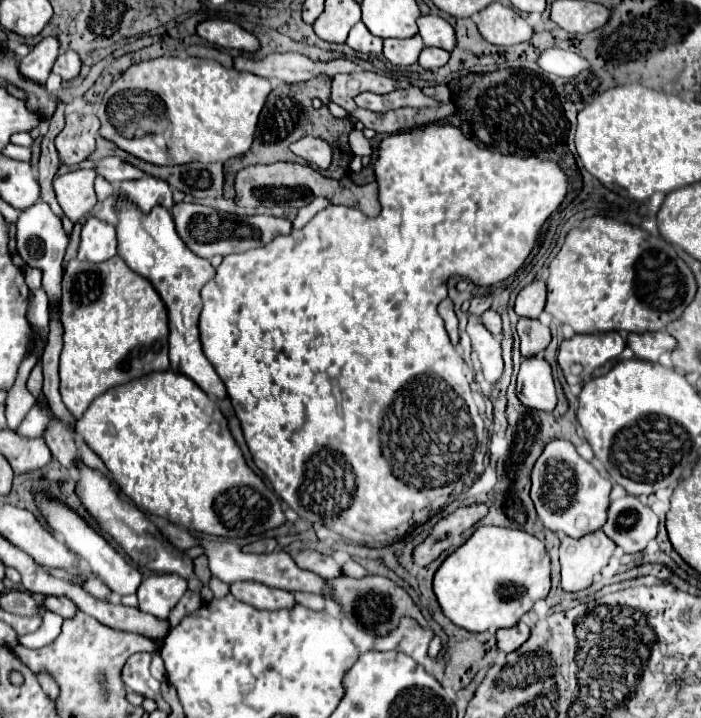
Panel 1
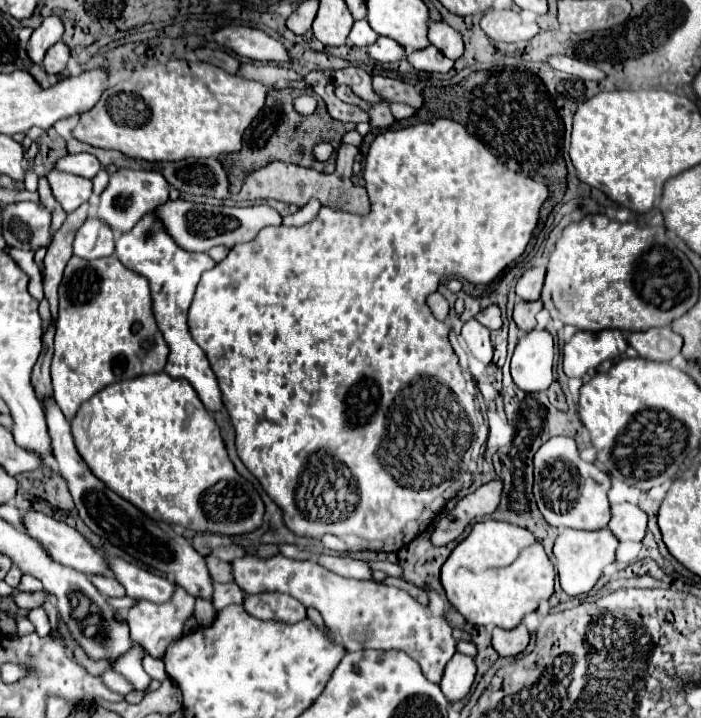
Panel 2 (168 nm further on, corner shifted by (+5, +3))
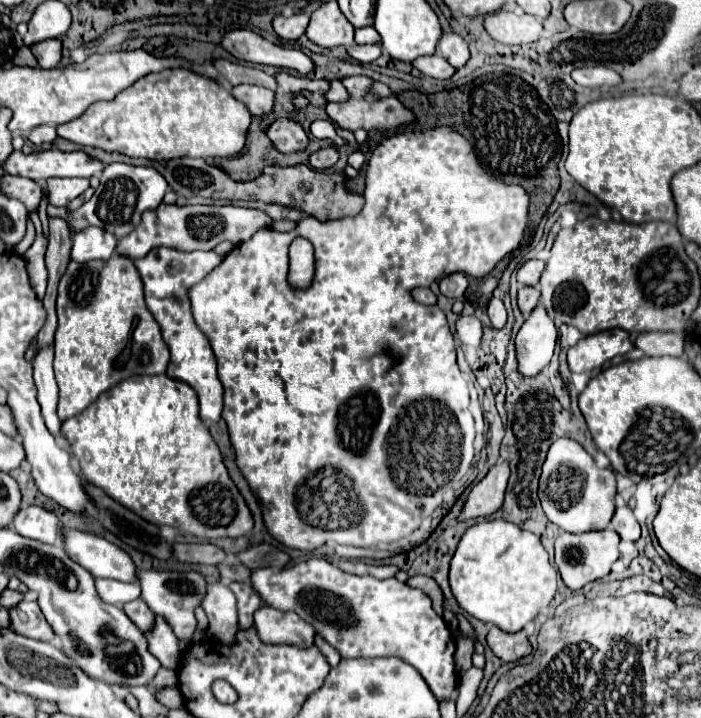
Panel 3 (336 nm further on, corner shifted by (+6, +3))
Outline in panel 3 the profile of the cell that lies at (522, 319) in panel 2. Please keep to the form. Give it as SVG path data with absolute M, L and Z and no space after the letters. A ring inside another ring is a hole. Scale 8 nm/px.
M520 287L518 291L518 307L524 315L528 315L540 301L540 289L538 287Z

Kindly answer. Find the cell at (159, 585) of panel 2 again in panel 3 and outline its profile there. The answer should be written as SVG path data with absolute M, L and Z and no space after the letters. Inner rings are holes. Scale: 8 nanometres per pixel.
M142 571L138 573L138 583L142 587L142 599L154 611L154 615L164 617L178 639L190 641L196 631L194 609L200 607L206 595L208 579L196 571Z

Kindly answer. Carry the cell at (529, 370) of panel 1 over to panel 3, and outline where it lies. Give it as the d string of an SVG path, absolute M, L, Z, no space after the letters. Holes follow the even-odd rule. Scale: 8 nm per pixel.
M538 305L516 335L516 353L522 375L538 375L552 359L556 345L556 327L546 309Z

